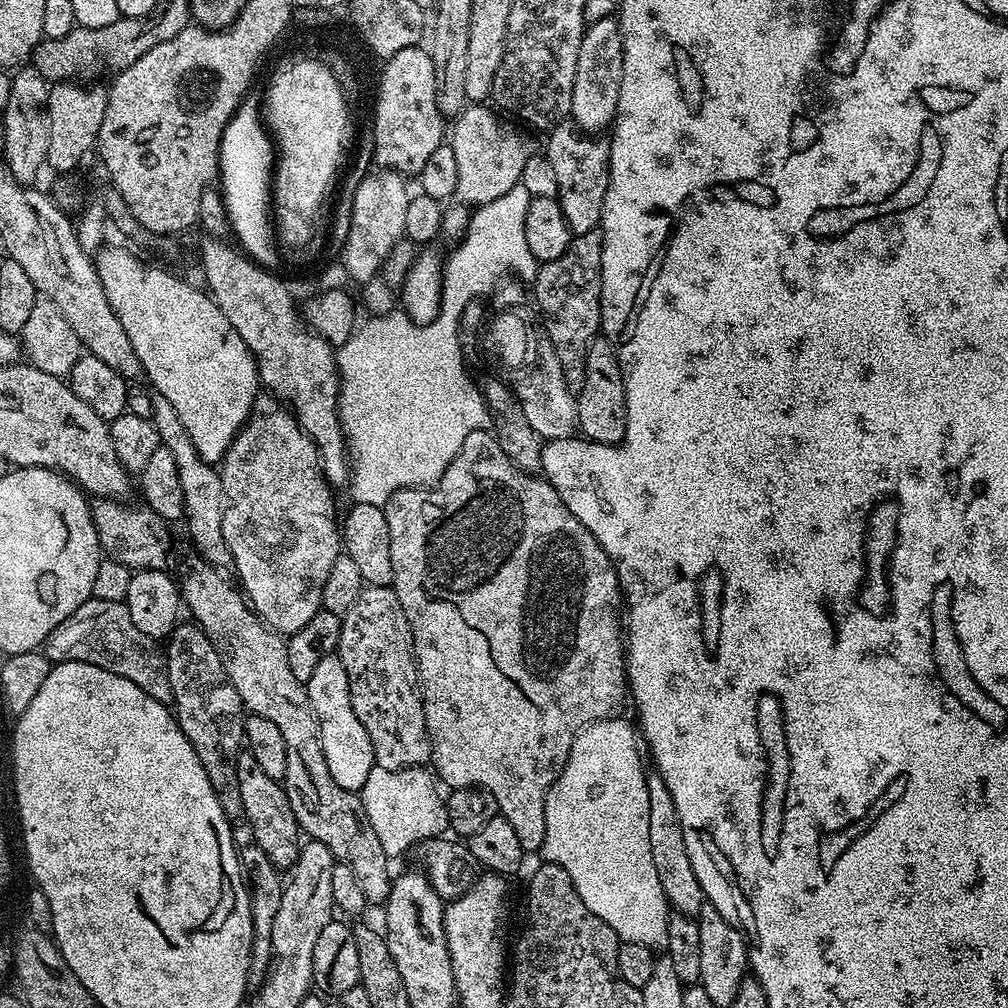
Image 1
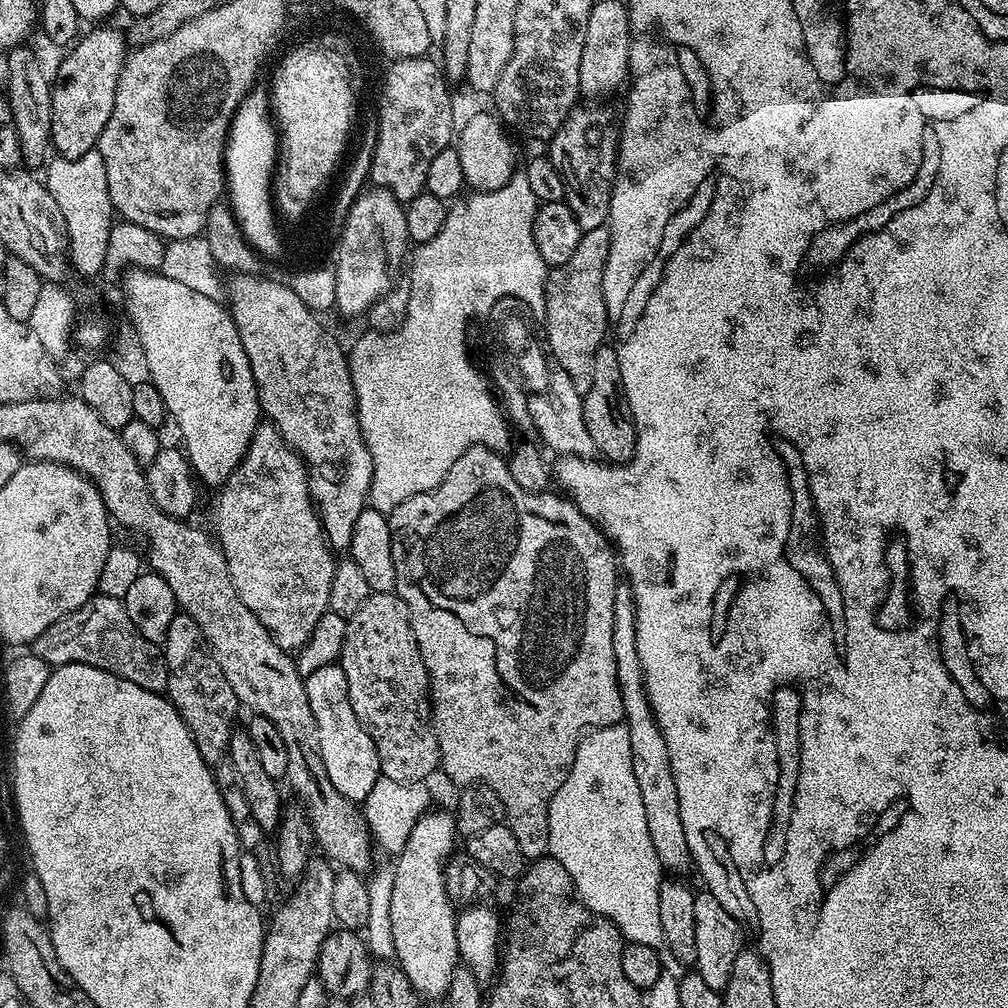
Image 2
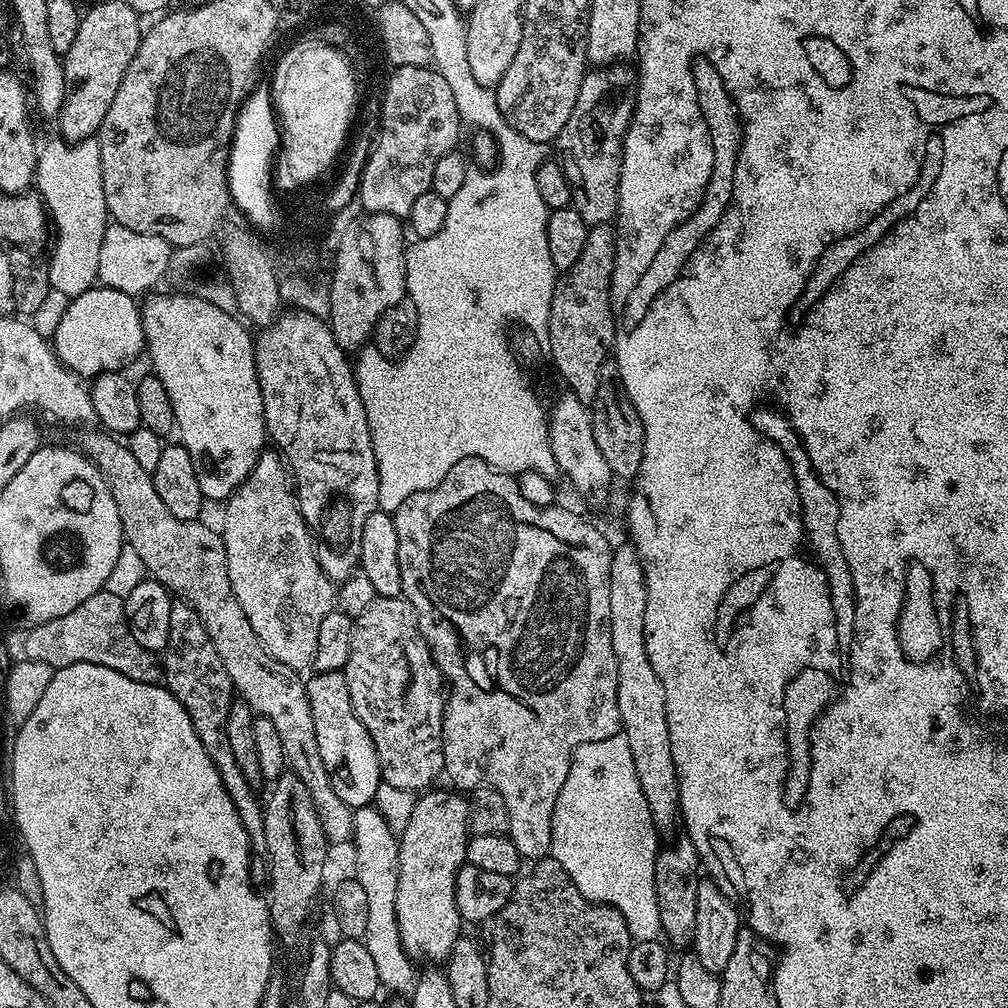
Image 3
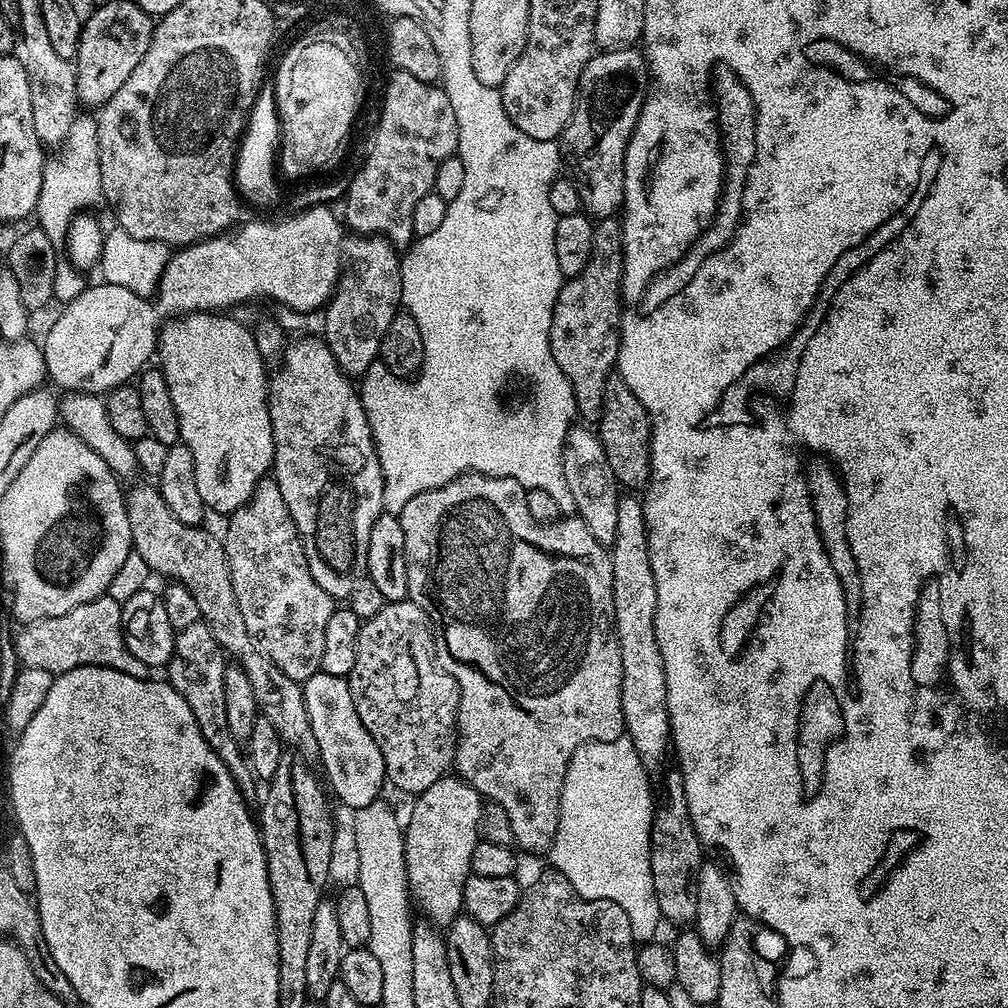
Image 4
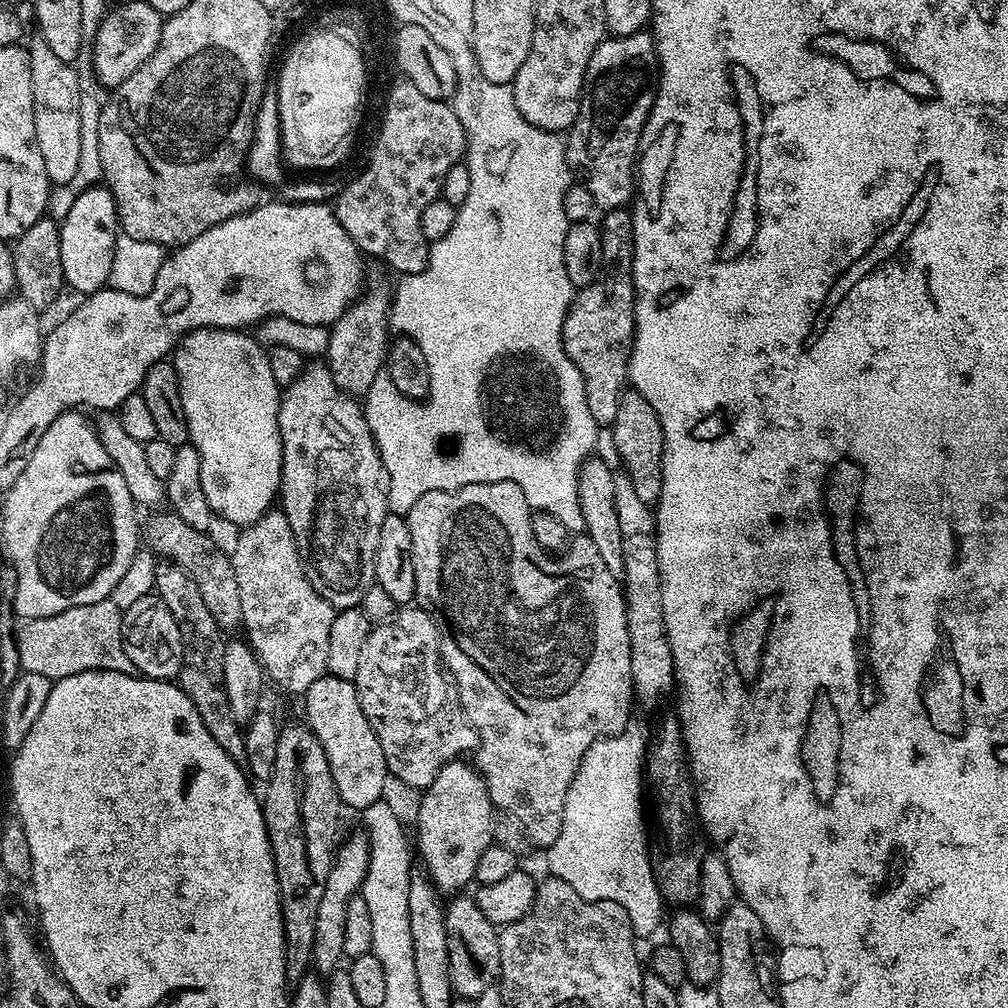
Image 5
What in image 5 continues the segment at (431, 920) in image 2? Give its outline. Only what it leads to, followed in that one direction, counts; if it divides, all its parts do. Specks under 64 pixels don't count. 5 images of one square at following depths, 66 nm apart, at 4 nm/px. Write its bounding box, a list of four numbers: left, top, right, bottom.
[414,758,494,894]

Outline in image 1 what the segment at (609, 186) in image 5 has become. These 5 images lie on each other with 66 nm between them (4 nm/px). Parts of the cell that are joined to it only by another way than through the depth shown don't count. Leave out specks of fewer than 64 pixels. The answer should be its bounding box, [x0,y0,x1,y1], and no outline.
[546,122,612,236]

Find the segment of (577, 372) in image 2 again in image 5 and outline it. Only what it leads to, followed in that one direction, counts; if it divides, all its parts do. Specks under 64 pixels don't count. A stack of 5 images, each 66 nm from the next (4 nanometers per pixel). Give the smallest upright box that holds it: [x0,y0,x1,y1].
[560,208,636,426]

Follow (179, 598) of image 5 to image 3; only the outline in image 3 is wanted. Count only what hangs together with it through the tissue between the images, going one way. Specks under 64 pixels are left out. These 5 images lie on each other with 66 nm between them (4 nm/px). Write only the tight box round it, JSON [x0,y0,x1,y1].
[162,598,264,842]

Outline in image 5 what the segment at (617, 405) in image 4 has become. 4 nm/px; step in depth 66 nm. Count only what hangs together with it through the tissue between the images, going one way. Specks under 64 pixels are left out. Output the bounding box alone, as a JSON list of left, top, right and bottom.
[610,390,664,506]

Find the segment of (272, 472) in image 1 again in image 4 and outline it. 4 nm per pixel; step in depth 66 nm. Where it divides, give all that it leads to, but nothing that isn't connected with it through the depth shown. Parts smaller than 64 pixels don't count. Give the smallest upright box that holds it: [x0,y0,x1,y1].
[222,479,334,680]

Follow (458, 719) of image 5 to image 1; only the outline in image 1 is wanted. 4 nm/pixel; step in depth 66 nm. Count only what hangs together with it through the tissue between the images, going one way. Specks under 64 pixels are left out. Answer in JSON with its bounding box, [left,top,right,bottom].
[336,586,432,770]

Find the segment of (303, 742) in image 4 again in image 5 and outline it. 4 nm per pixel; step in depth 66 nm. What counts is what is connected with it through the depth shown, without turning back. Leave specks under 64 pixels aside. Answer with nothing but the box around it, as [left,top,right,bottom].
[146,510,242,629]

